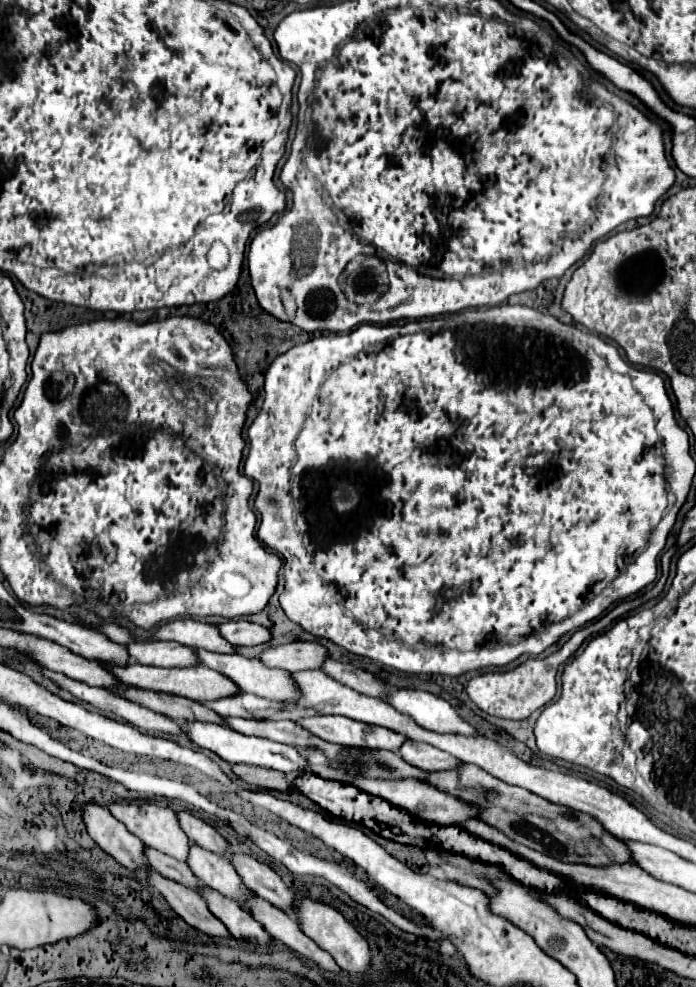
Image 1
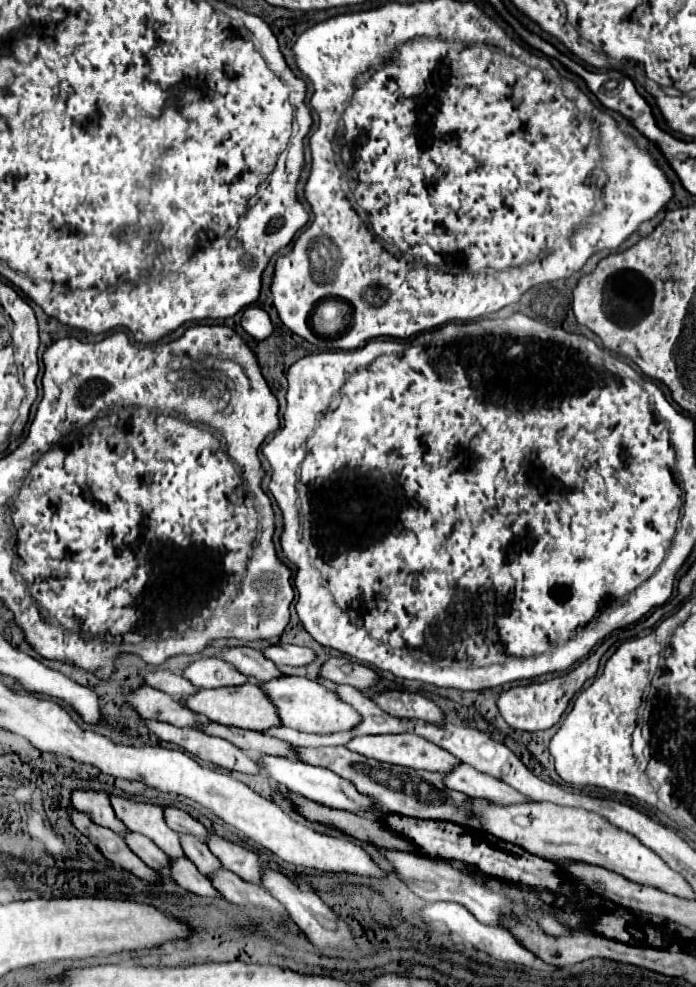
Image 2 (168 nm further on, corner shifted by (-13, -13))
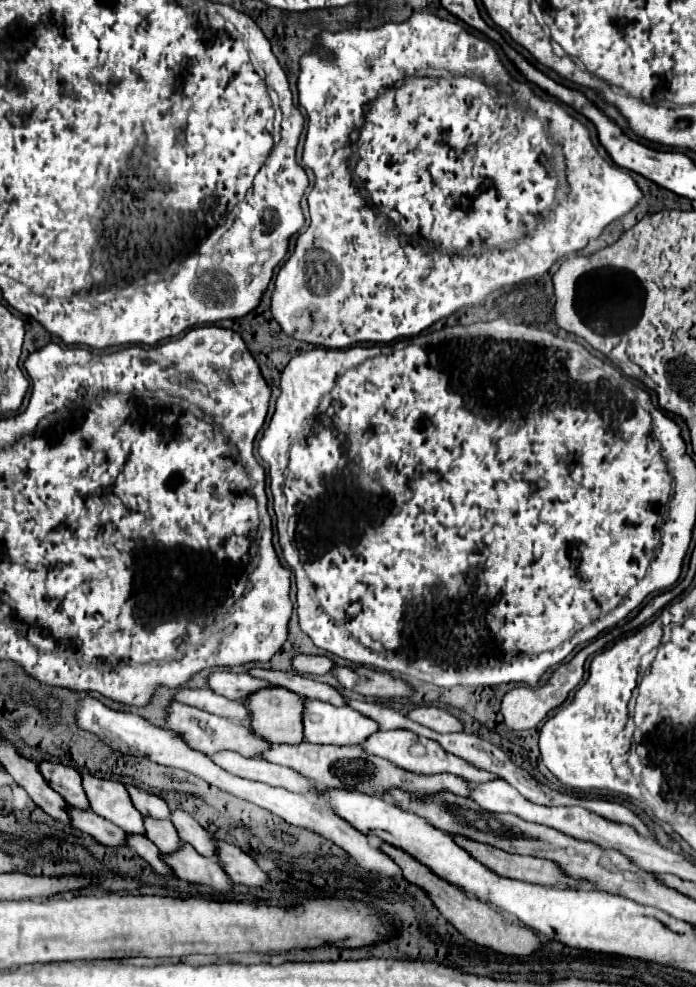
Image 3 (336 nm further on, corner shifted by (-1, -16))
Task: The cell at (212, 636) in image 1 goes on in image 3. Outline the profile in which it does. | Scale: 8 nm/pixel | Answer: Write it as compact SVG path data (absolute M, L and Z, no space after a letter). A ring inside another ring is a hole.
M250 670L252 676L268 680L276 686L282 688L290 688L292 692L304 696L304 698L314 698L314 700L322 700L322 702L330 702L334 706L346 706L346 698L332 686L316 682L304 674L298 672L274 672L274 670Z

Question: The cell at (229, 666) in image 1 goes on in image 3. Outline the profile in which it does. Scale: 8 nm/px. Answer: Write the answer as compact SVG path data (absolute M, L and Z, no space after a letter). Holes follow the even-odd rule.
M306 700L304 710L304 740L314 744L334 744L334 746L360 746L368 736L378 732L378 724L360 712L354 712L350 706L332 706L320 700Z

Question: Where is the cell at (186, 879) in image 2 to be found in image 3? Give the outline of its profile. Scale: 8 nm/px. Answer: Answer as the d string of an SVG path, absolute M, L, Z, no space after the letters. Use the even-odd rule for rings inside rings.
M126 834L126 844L130 848L134 848L138 852L138 856L142 856L158 874L162 876L172 876L172 870L162 864L160 856L158 856L158 848L146 838L146 836L134 836L134 834Z

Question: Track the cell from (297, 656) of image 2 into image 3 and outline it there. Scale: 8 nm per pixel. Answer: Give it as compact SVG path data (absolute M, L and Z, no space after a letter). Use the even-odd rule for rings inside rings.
M300 654L292 660L292 664L294 664L294 670L300 674L330 674L336 668L336 664L326 656L304 656L304 654Z

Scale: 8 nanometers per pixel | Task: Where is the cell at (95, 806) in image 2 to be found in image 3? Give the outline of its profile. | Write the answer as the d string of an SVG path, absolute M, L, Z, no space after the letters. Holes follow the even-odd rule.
M42 760L38 768L40 774L46 778L48 786L56 790L66 800L66 804L70 804L72 808L88 810L88 800L82 790L82 778L76 768L60 762L50 762L50 760Z

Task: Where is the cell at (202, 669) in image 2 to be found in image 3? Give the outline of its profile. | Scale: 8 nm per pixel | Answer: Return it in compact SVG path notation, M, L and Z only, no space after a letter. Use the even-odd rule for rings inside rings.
M212 672L210 674L210 688L222 696L228 696L232 700L248 700L252 692L258 692L262 688L270 688L274 684L254 678L250 674L234 674L234 672Z

